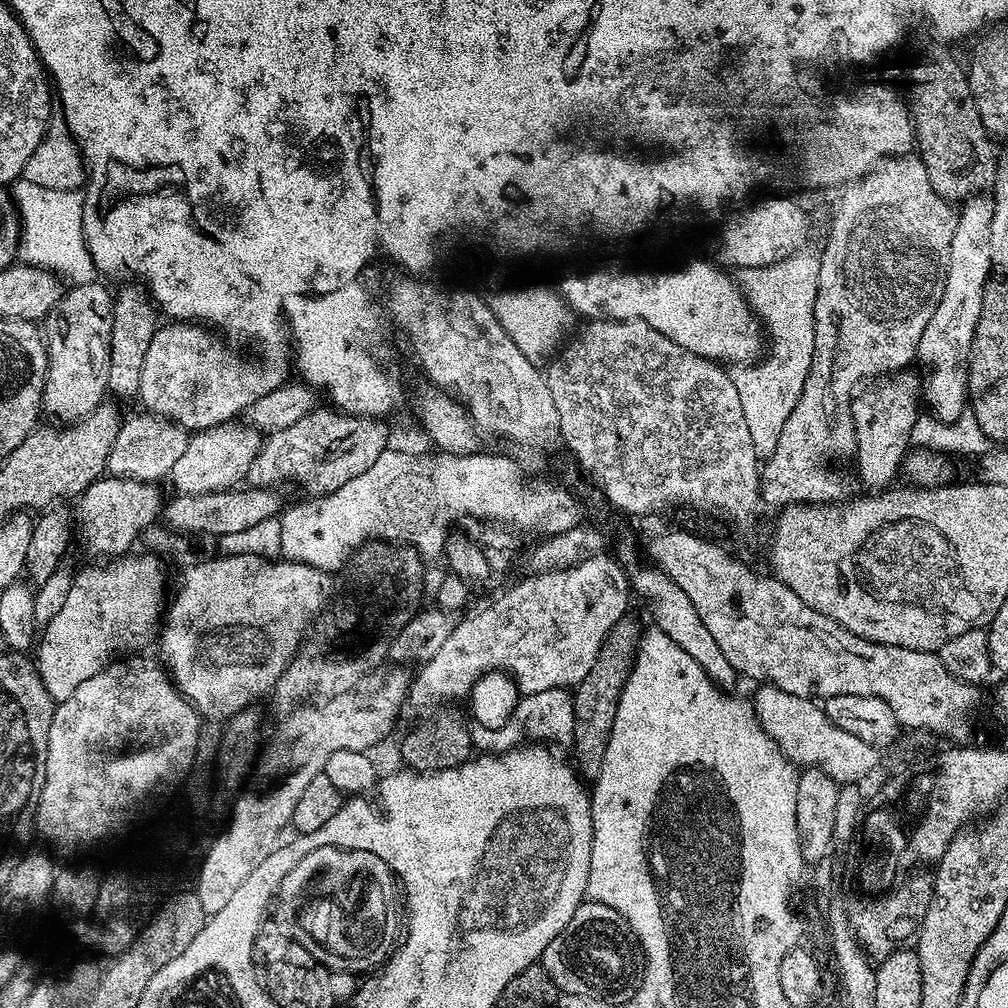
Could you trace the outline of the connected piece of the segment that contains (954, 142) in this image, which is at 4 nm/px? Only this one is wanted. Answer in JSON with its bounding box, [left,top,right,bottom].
[906,43,998,202]

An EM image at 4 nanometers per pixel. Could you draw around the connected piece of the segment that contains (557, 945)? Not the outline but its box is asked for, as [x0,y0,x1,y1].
[542,899,644,1002]

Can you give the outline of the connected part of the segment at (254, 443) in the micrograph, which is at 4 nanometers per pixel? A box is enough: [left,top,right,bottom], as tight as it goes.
[170,422,262,496]

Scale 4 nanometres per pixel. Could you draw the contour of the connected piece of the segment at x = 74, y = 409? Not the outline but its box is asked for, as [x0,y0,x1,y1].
[43,282,114,422]

